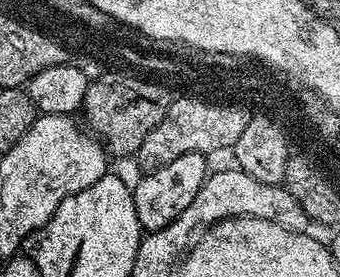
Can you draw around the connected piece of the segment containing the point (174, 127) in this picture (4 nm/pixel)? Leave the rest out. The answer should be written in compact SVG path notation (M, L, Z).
M186 101L176 109L169 111L165 119L145 135L137 152L137 160L144 166L144 170L160 169L165 163L173 163L186 153L202 153L211 155L214 149L230 150L241 139L241 131L244 130L245 118L242 112L235 112L232 107L212 109L204 105Z

